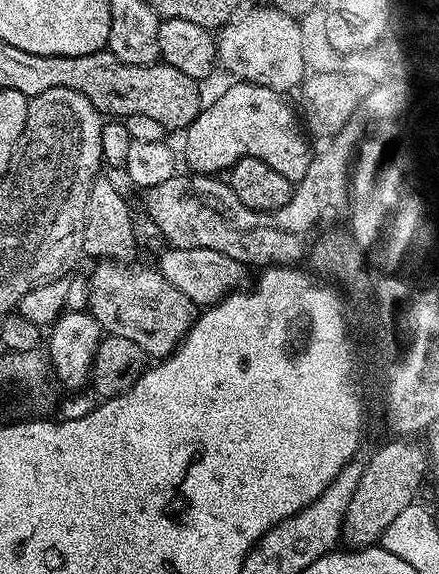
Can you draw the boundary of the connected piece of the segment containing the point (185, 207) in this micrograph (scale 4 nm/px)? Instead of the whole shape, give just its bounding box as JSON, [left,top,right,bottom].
[145,118,361,267]

